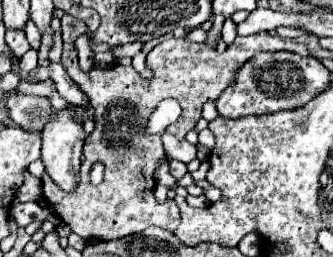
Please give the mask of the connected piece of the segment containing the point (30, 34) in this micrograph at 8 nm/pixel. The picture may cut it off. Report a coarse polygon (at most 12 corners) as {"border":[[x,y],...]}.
{"border":[[34,22],[26,26],[26,38],[34,50],[40,48],[42,36]]}

